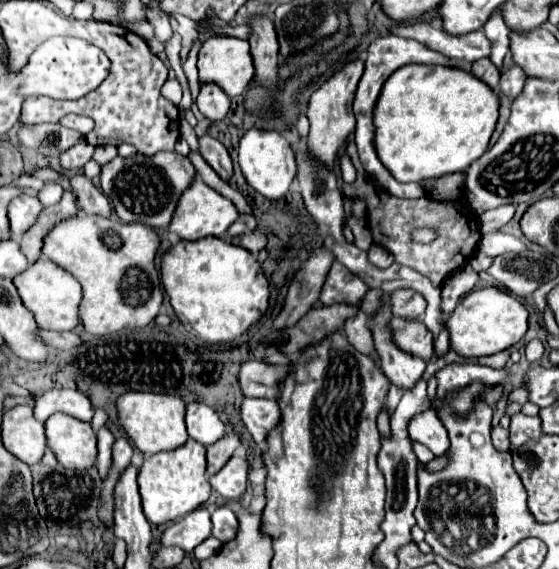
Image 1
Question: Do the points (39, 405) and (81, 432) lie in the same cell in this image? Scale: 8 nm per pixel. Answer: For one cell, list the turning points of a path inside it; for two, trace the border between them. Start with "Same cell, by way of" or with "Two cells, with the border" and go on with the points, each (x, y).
Two cells, with the border (44, 423), (46, 423), (46, 420), (52, 414), (55, 413), (69, 414), (74, 418), (78, 418), (78, 420), (81, 420), (82, 422), (90, 423)

